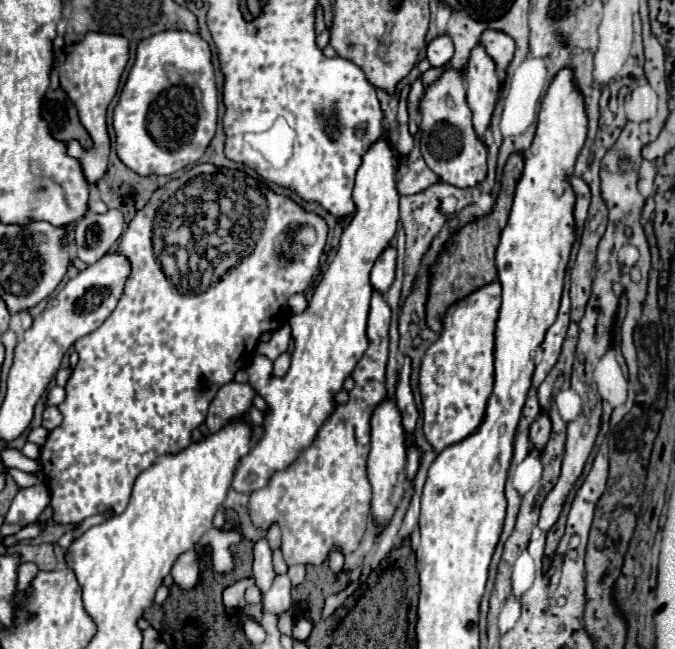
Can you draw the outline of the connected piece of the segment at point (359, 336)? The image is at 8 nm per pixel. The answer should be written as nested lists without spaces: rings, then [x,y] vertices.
[[[384,135],[384,139],[368,149],[356,173],[356,213],[340,237],[336,259],[314,289],[308,309],[290,317],[294,351],[288,373],[284,377],[262,377],[262,359],[254,359],[246,369],[252,387],[264,397],[268,409],[264,411],[264,433],[248,455],[240,459],[232,489],[252,493],[266,487],[276,471],[284,471],[296,463],[300,453],[316,439],[322,423],[336,409],[336,393],[342,391],[346,377],[368,349],[366,319],[372,295],[370,269],[396,233],[398,201],[396,151],[386,143]]]

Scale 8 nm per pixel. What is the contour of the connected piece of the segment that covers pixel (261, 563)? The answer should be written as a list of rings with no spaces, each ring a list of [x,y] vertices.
[[[260,539],[254,545],[254,581],[262,593],[266,593],[274,581],[276,573],[272,567],[272,551],[266,539]]]

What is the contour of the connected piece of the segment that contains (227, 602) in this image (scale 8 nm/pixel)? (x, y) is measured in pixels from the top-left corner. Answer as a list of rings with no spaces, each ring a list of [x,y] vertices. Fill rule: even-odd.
[[[242,579],[242,581],[236,581],[232,583],[230,587],[226,587],[222,591],[222,601],[224,601],[224,607],[226,609],[242,609],[246,603],[244,603],[244,591],[246,587],[250,585],[250,579]]]

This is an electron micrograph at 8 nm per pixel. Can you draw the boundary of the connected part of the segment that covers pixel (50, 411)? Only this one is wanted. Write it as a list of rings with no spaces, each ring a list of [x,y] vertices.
[[[46,407],[46,411],[44,411],[44,427],[48,429],[48,431],[52,431],[54,427],[58,427],[62,423],[62,415],[60,415],[60,411],[58,411],[58,407]]]

